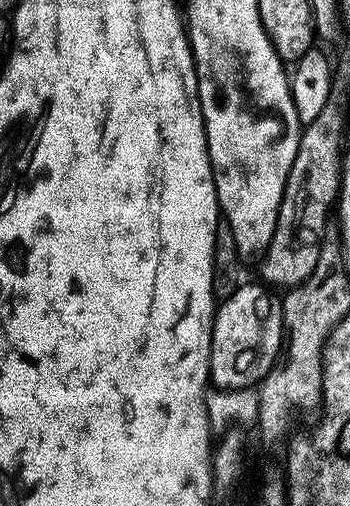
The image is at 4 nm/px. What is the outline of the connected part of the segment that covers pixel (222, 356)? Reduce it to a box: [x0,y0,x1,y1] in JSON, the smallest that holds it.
[209,282,285,391]

